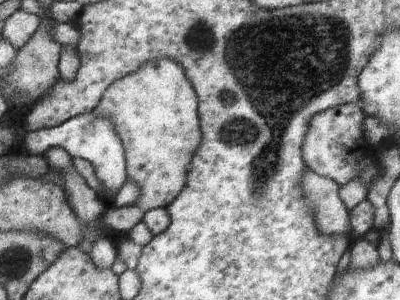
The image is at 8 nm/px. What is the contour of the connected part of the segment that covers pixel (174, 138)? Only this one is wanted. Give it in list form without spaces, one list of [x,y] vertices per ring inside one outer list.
[[[166,57],[148,63],[106,88],[93,114],[111,121],[122,143],[127,180],[138,187],[132,206],[145,213],[167,207],[185,188],[191,160],[202,142],[197,108],[197,94],[183,65]]]

